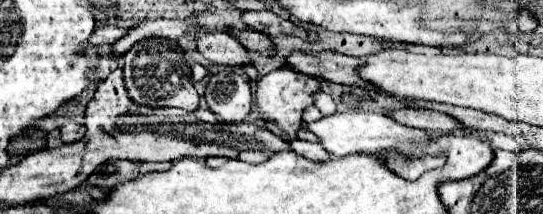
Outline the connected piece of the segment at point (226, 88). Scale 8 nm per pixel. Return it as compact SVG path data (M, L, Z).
M221 70L211 76L205 90L207 106L223 122L237 124L251 112L251 88L249 80L237 70Z

